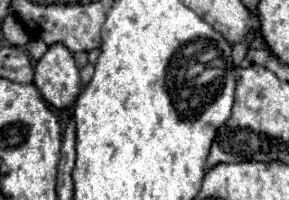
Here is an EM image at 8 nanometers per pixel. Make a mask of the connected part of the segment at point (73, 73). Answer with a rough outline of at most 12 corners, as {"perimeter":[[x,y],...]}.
{"perimeter":[[50,45],[34,85],[52,107],[74,105],[82,87],[72,53]]}

